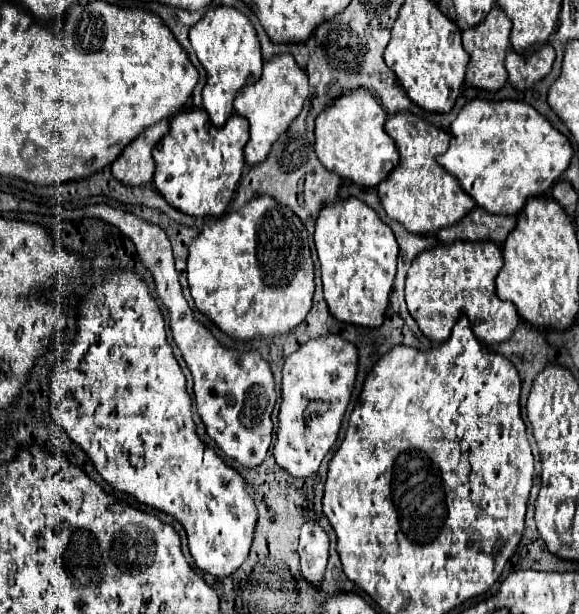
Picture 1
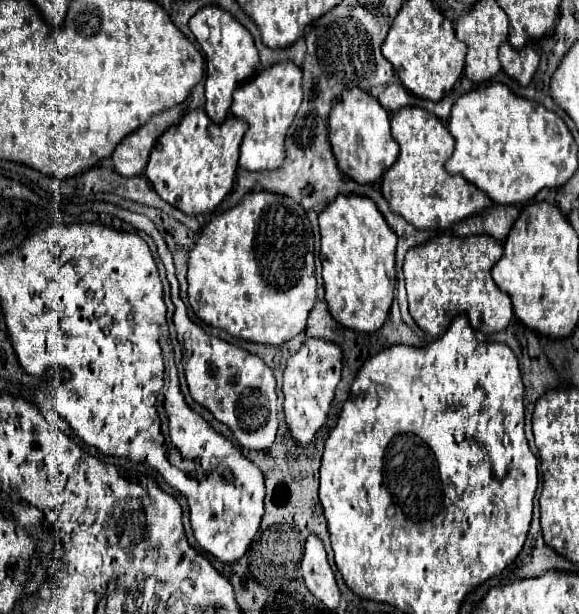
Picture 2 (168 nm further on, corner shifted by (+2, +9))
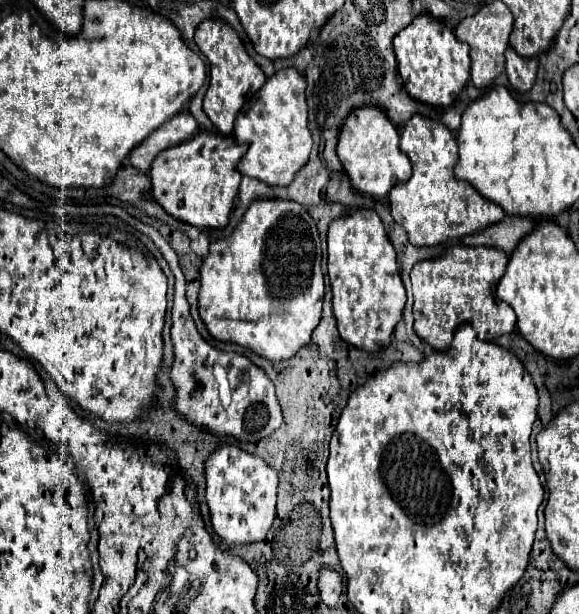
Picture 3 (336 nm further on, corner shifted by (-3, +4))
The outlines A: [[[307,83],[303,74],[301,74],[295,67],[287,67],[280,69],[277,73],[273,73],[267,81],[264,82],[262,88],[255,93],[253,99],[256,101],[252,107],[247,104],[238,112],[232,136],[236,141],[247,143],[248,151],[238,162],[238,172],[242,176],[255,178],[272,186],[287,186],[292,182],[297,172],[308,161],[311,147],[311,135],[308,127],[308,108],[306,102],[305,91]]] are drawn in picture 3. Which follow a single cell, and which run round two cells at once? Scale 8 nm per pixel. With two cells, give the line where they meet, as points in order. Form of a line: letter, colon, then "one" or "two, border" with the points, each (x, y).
A: one

